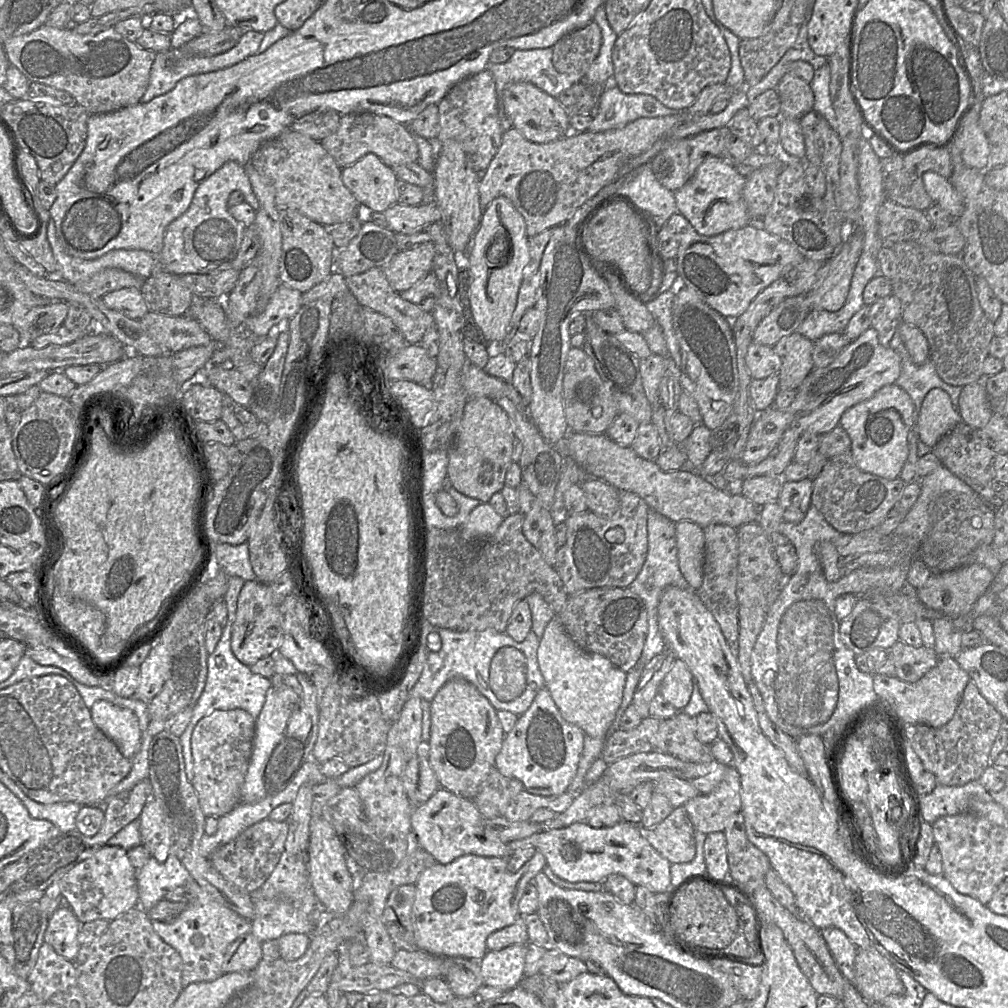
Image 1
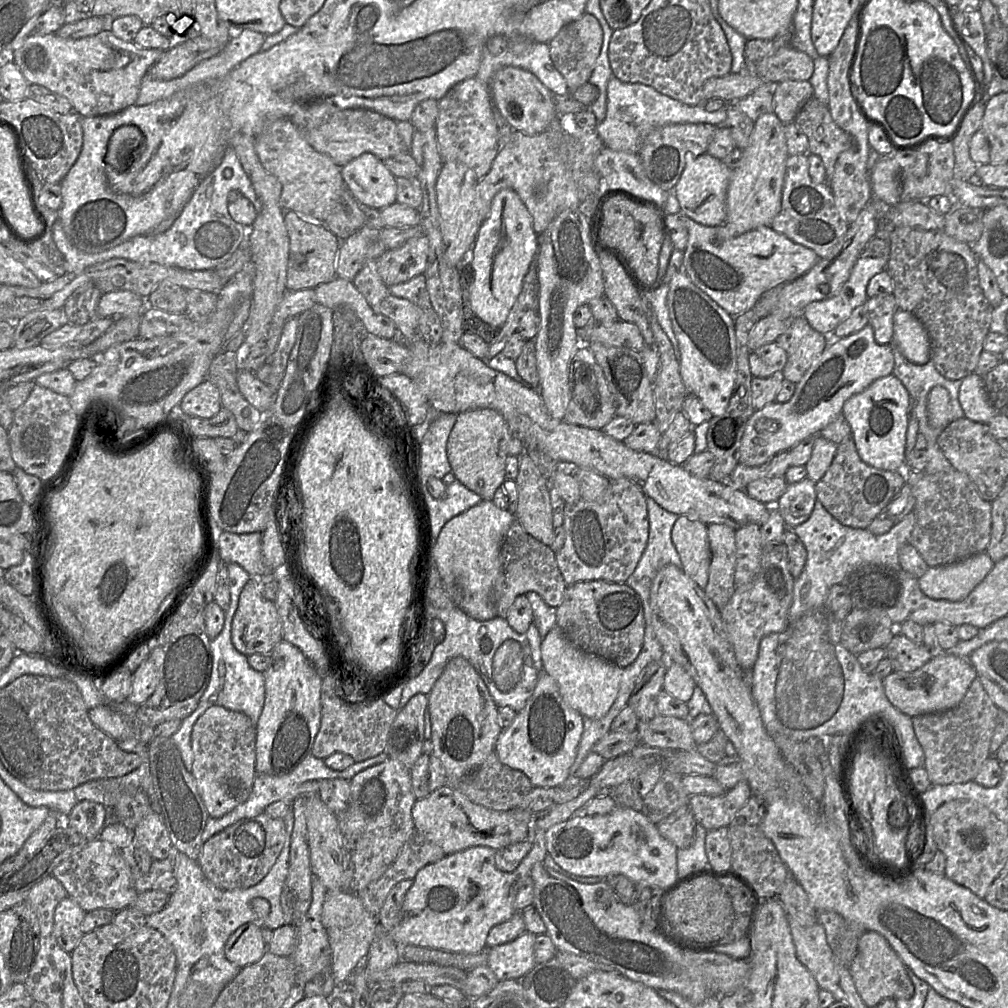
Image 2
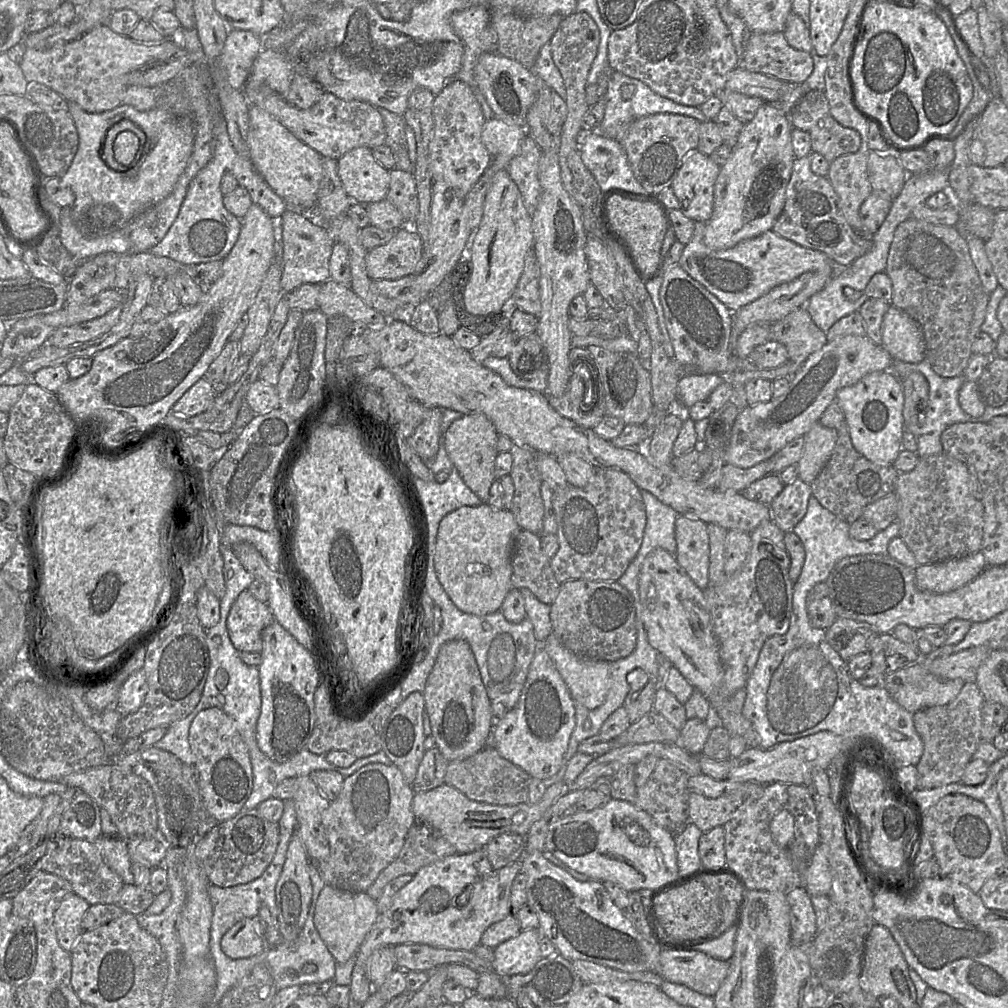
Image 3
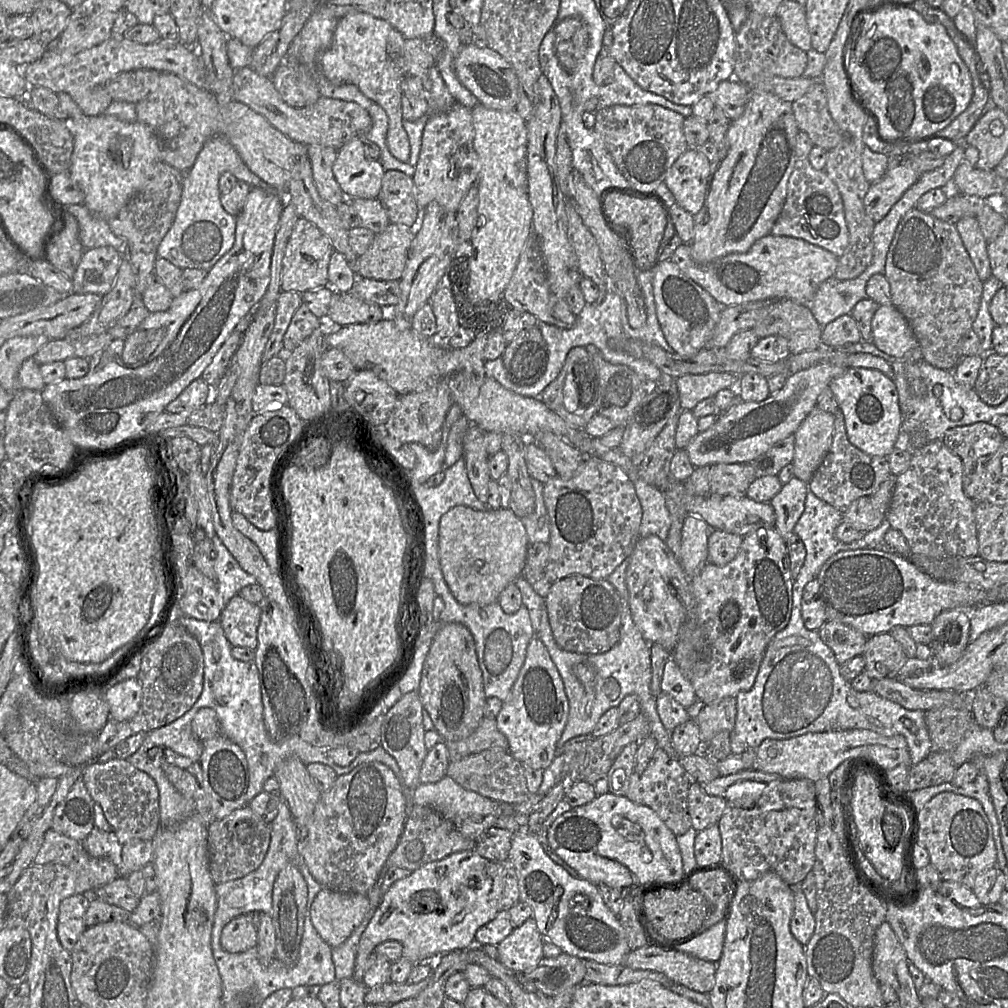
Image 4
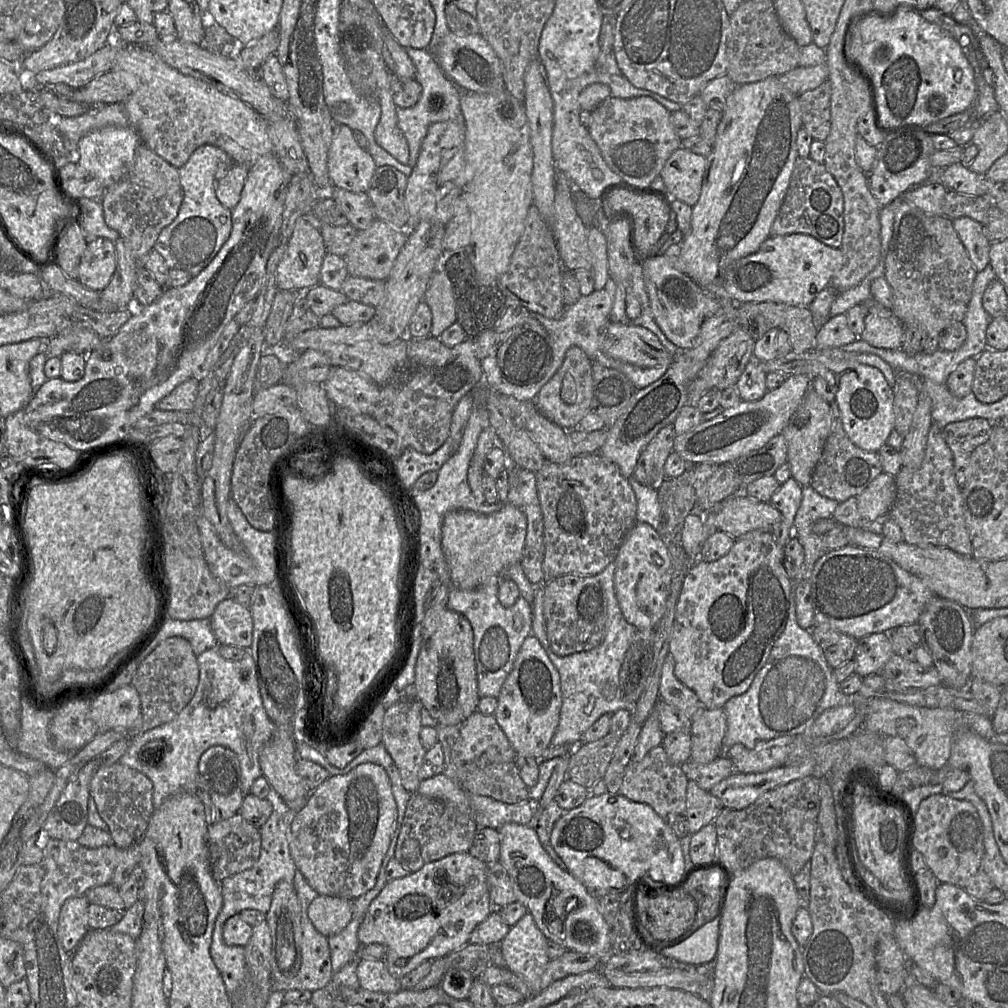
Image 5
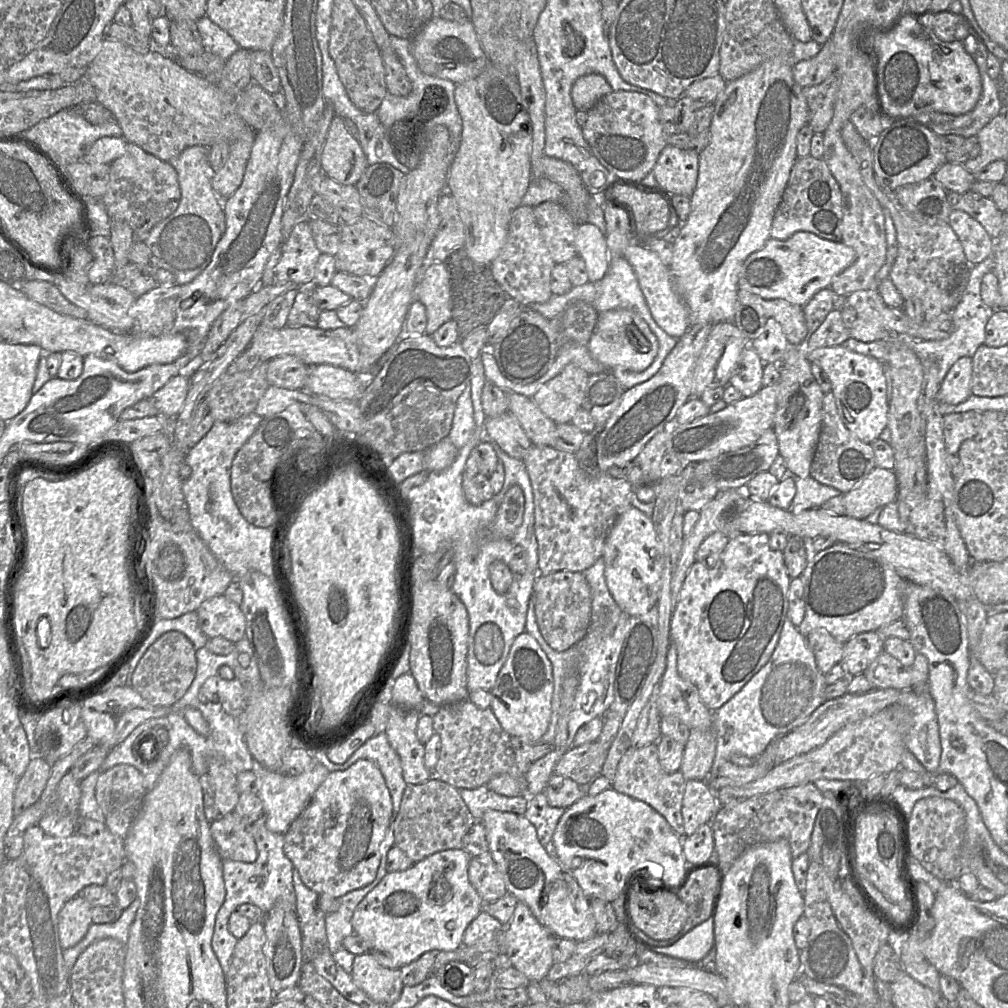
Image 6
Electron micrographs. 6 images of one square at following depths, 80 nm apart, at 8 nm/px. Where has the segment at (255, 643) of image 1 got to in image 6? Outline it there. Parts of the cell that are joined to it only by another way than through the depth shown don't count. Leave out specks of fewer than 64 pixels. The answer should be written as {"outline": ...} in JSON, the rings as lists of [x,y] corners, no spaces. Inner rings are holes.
{"outline":[[[218,595],[196,610],[200,629],[208,638],[223,637],[233,643],[246,636],[246,619],[240,606]]]}

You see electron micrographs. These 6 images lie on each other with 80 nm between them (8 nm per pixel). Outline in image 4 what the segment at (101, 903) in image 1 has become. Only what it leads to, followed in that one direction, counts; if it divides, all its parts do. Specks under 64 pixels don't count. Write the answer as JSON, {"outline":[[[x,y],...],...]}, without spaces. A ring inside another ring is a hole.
{"outline":[[[49,829],[44,835],[43,844],[32,865],[42,866],[49,863],[69,865],[78,857],[82,857],[82,853],[87,853],[82,846],[82,841]]]}

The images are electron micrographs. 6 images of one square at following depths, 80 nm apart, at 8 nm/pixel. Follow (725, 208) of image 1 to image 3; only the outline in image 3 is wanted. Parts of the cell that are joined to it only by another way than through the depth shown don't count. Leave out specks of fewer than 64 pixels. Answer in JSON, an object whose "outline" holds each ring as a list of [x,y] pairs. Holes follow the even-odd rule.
{"outline":[[[696,149],[685,157],[670,187],[686,217],[699,222],[710,219],[719,171],[719,165]]]}

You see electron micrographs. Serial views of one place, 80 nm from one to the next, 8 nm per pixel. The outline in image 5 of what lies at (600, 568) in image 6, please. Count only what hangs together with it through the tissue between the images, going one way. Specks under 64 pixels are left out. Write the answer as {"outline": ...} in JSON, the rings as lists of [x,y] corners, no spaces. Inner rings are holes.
{"outline":[[[610,563],[596,578],[599,581],[607,600],[607,619],[605,636],[602,643],[589,651],[573,653],[567,656],[556,655],[549,644],[543,616],[543,586],[534,589],[534,600],[531,605],[531,635],[536,637],[549,659],[556,667],[560,676],[562,707],[556,732],[551,739],[551,745],[581,744],[583,734],[595,721],[604,714],[613,714],[619,709],[626,708],[619,683],[619,673],[624,655],[629,647],[636,628],[627,622],[618,603],[614,589],[614,563]],[[589,704],[591,713],[585,713]]]}

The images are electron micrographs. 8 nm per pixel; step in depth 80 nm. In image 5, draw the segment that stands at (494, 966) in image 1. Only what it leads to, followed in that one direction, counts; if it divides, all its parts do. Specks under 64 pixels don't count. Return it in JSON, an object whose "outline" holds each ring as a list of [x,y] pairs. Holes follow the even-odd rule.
{"outline":[[[529,912],[510,928],[500,943],[506,967],[528,985],[532,995],[543,991],[541,976],[551,961],[547,943]]]}

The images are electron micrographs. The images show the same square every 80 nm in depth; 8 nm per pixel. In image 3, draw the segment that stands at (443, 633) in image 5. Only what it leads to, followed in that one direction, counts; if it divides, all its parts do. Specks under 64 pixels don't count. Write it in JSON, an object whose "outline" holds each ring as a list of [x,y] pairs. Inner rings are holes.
{"outline":[[[450,640],[440,647],[422,694],[435,747],[447,761],[465,759],[486,747],[486,740],[493,730],[491,701],[466,641]]]}

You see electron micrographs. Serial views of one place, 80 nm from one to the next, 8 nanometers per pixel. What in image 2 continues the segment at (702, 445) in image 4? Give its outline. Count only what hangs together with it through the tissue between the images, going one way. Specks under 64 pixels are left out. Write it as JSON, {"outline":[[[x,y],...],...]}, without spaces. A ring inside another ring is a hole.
{"outline":[[[869,324],[855,334],[831,341],[795,384],[789,401],[774,401],[754,411],[745,426],[739,463],[760,466],[776,454],[789,451],[803,439],[818,435],[842,414],[843,405],[850,397],[864,391],[875,380],[892,374],[893,368],[893,347],[878,344]]]}

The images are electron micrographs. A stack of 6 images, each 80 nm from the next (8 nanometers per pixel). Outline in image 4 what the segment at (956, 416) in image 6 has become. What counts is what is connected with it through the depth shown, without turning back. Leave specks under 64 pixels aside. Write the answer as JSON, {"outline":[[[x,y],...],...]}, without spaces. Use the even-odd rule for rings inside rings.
{"outline":[[[976,422],[946,431],[943,443],[963,463],[963,490],[972,499],[981,489],[983,463],[991,457],[1006,438],[992,423]]]}

